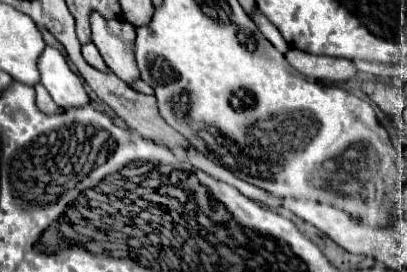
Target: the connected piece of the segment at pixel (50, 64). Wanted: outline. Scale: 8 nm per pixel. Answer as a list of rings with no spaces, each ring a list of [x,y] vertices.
[[[45,47],[39,57],[39,73],[43,87],[63,111],[69,107],[87,107],[91,103],[81,79],[69,69],[65,57],[57,49]]]

